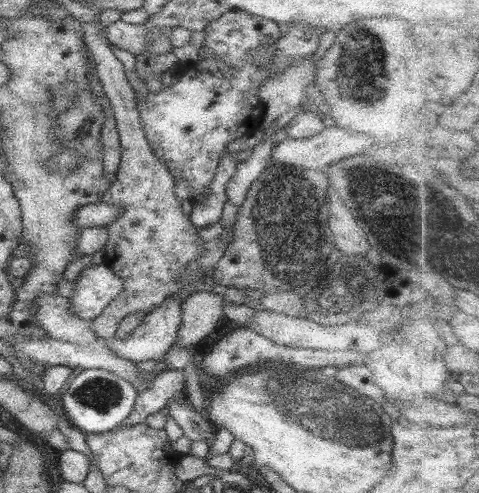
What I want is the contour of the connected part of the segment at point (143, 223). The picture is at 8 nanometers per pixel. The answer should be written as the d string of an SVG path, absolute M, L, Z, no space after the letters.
M82 23L82 29L88 51L97 64L97 77L110 100L122 151L117 180L103 194L102 201L121 207L121 216L105 228L109 240L103 259L106 266L123 280L123 290L99 317L87 321L91 331L105 340L111 340L125 316L137 312L147 315L167 297L180 293L183 290L179 281L181 274L187 272L189 262L199 259L208 246L198 239L198 228L190 220L190 214L183 213L181 201L175 196L172 173L155 157L141 125L136 94L125 77L123 64L115 58L104 27Z

